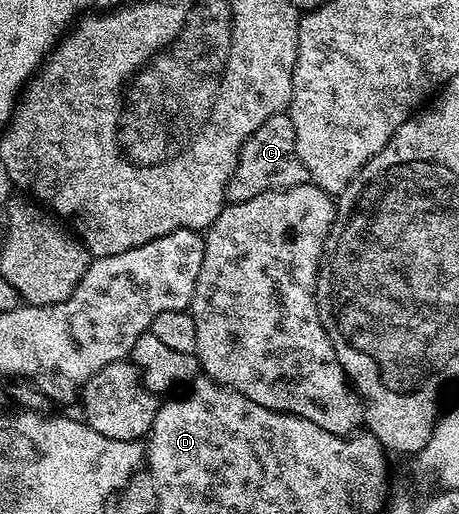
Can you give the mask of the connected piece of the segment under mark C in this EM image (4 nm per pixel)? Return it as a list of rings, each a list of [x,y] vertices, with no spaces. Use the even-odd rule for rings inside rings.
[[[278,112],[273,114],[273,118],[261,122],[261,126],[257,126],[257,130],[253,130],[253,134],[249,134],[241,146],[233,178],[229,178],[226,203],[249,202],[249,198],[257,198],[257,194],[285,190],[308,183],[308,180],[305,166],[297,154],[297,138],[290,115]]]

